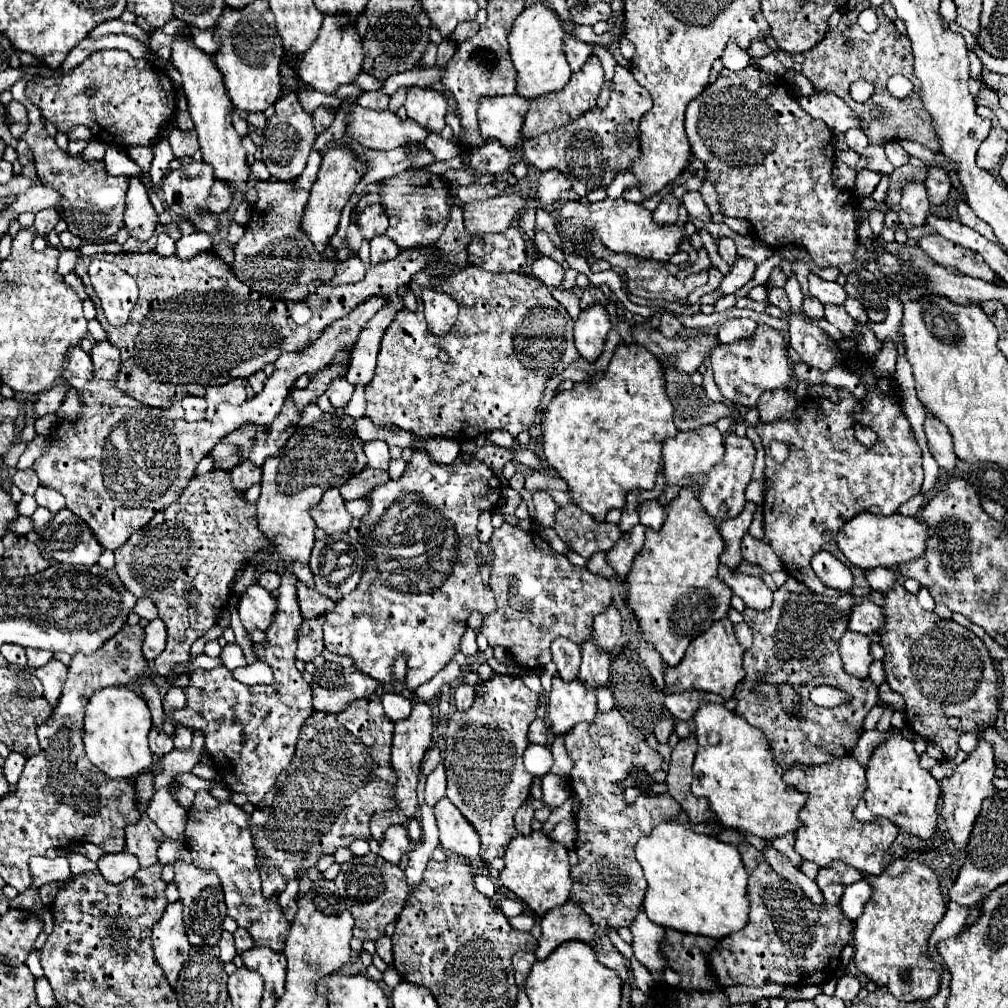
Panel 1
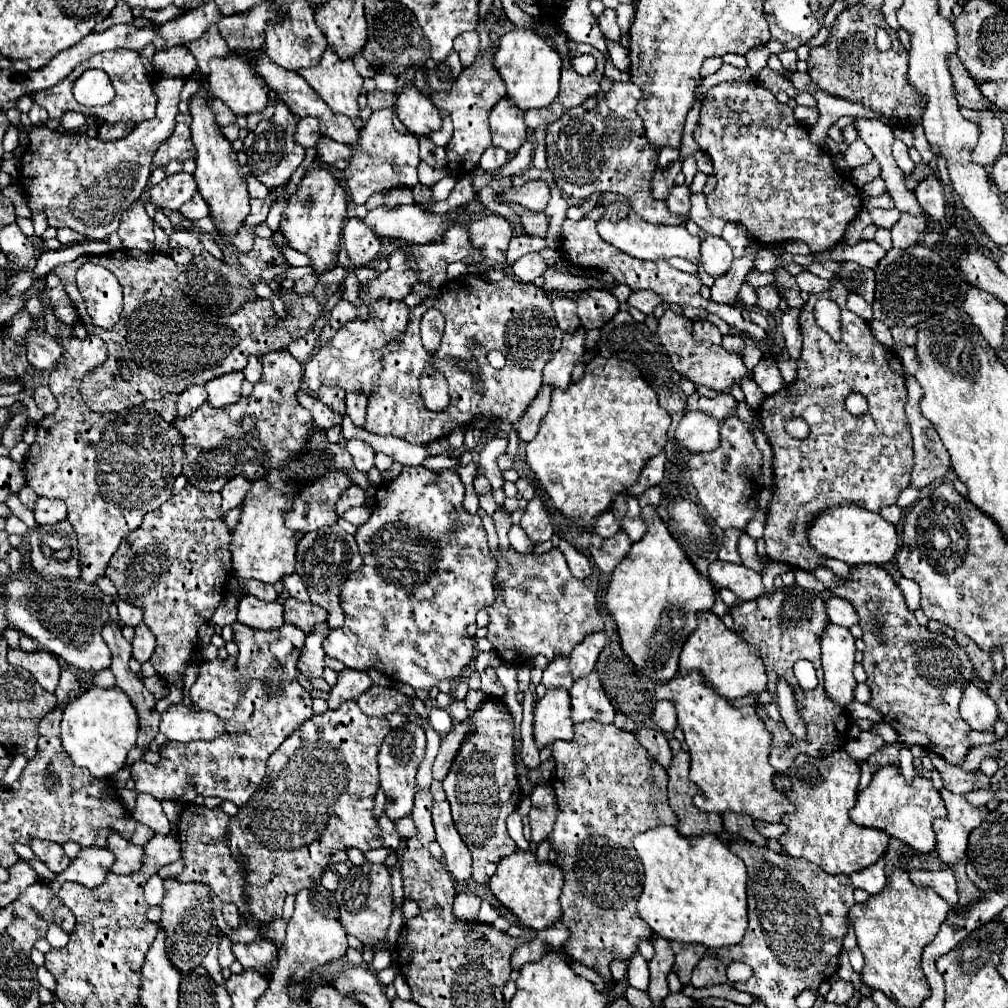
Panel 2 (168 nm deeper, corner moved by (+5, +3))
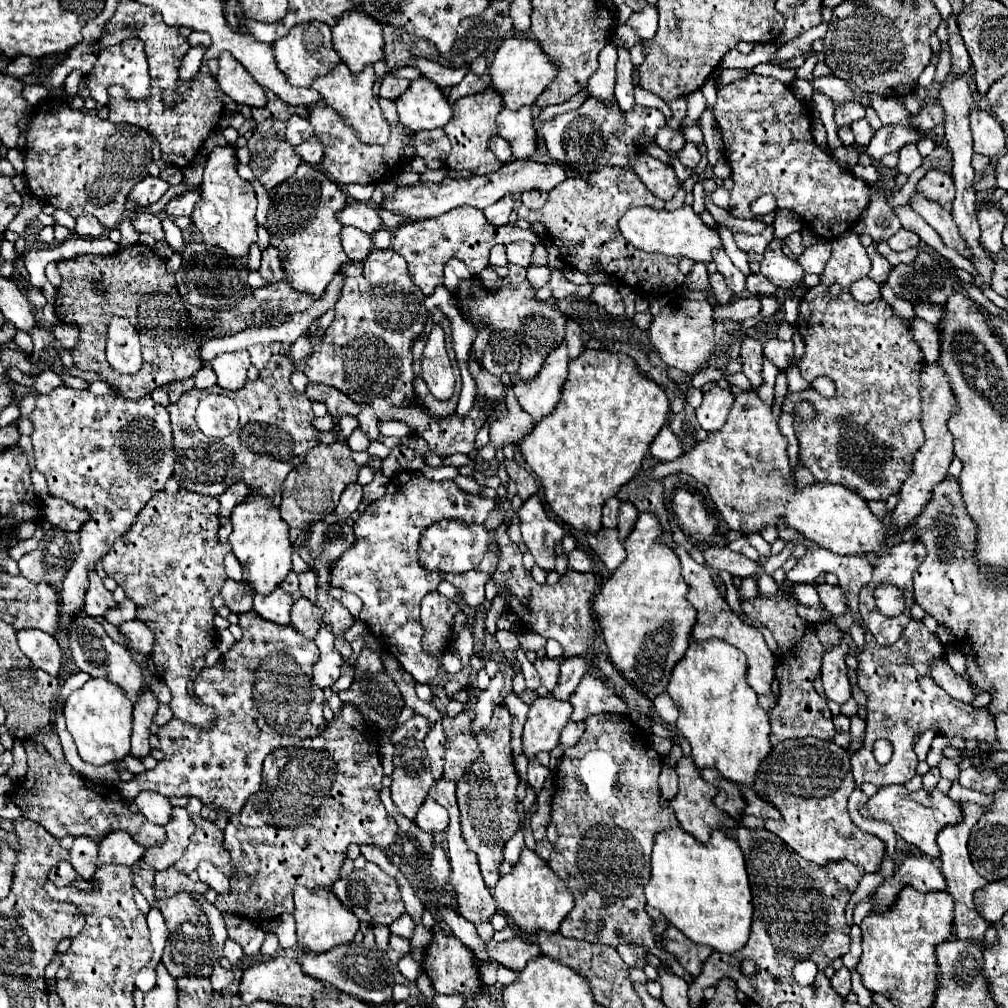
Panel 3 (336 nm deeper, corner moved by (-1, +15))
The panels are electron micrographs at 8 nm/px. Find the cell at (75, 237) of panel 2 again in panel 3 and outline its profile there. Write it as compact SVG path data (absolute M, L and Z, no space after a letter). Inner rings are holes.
M80 216L78 220L78 236L100 238L104 234L104 226L94 216Z

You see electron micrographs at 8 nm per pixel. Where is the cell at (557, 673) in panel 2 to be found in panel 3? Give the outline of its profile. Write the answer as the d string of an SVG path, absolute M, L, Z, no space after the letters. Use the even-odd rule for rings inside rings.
M538 658L534 662L534 668L540 676L542 686L550 692L550 688L554 688L556 680L558 680L558 660L550 660L550 658Z

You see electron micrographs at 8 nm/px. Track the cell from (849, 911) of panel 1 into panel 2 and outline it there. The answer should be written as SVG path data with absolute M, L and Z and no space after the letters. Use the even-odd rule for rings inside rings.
M880 858L874 866L868 866L866 870L854 872L850 876L850 882L854 888L862 888L868 894L880 894L886 886L886 874L884 874L884 858Z

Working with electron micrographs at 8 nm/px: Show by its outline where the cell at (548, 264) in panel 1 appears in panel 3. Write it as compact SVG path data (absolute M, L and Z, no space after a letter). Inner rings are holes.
M514 242L514 244L506 244L504 248L506 248L506 256L508 256L510 264L518 264L524 268L530 266L530 256L534 250L534 246L530 242Z

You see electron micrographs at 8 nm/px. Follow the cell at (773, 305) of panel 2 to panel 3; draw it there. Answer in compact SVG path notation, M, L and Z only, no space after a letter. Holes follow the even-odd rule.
M750 274L746 278L746 290L748 294L762 294L762 296L770 296L778 292L778 288L770 280L766 280L762 274Z

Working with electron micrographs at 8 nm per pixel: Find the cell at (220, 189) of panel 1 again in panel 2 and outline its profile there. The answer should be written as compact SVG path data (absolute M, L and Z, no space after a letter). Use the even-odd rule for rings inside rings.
M196 192L196 196L192 196L192 200L188 200L188 204L184 204L184 208L180 208L180 212L188 218L188 220L200 220L210 216L210 208L204 202L204 198Z

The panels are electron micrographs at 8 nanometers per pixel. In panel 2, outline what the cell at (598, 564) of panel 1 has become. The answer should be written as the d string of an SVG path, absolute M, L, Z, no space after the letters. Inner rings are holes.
M560 540L558 548L560 548L562 554L566 556L566 562L568 562L568 566L570 566L570 572L572 572L574 576L578 576L578 578L582 580L582 578L588 578L588 576L592 574L592 564L590 564L590 560L588 560L586 554L578 552L576 548L572 548L566 540Z

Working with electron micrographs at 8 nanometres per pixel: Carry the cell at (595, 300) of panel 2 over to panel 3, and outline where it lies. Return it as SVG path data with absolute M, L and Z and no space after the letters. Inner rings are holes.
M598 284L594 286L594 292L590 296L598 306L602 306L608 314L614 316L622 316L624 314L624 302L620 292L614 286L606 286L606 284Z

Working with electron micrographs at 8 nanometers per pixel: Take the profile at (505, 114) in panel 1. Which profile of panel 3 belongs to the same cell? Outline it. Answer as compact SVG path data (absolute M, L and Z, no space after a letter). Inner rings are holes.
M502 108L496 118L498 136L510 142L512 156L518 158L532 158L536 152L536 130L532 122L530 108L520 108L518 112L510 112Z

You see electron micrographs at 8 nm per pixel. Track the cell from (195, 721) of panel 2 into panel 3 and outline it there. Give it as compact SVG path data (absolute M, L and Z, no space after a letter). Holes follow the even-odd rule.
M184 488L174 494L174 502L168 502L166 492L158 492L102 558L106 574L114 578L136 604L136 620L154 632L156 644L150 658L156 666L156 674L172 690L170 706L174 716L198 728L210 728L216 719L213 708L190 700L186 684L192 662L216 644L212 622L216 608L212 606L212 598L228 578L224 572L224 556L230 552L230 546L218 540L218 506L216 498Z

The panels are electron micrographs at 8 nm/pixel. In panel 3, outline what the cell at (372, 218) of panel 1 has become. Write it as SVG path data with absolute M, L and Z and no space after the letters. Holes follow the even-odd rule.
M342 228L342 248L350 262L364 262L366 256L372 252L372 236L366 236L358 228Z

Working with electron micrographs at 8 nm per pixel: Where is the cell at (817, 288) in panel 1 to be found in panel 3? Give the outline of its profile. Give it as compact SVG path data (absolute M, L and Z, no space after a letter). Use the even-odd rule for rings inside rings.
M818 240L812 246L804 248L802 256L798 256L798 264L804 268L804 272L822 274L822 268L826 266L828 258L830 258L830 242Z

